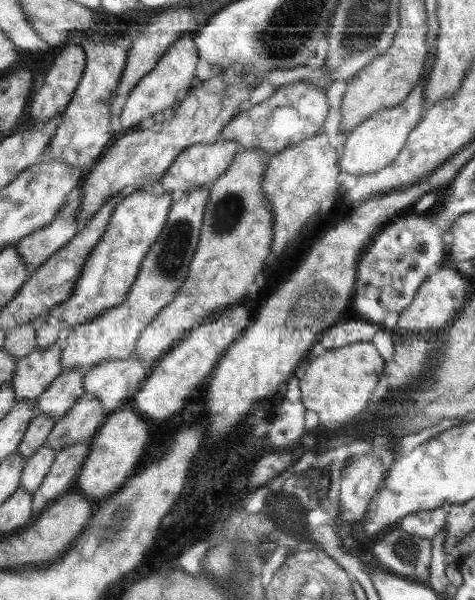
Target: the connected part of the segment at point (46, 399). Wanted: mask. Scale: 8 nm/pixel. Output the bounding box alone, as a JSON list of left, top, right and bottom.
[37,368,85,416]

